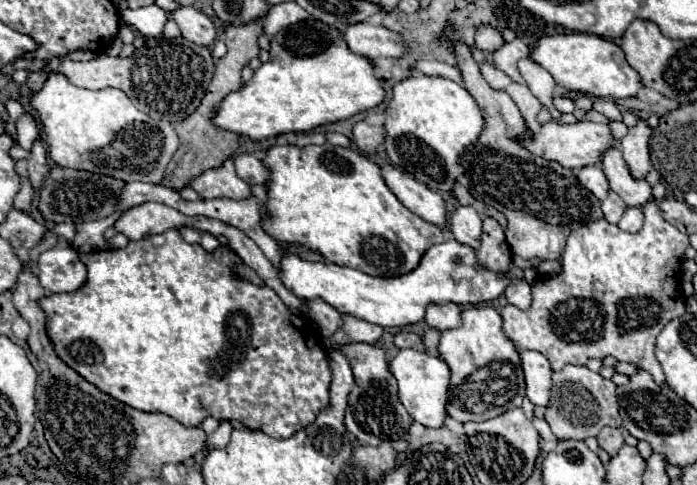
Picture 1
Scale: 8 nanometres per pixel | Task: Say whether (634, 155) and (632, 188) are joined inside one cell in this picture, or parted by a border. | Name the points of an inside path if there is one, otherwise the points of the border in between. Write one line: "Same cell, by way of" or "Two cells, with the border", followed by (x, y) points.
Two cells, with the border (617, 146), (618, 149), (622, 152), (625, 162), (628, 164), (629, 170), (632, 172), (632, 175), (634, 177), (637, 177), (638, 179), (646, 179)

